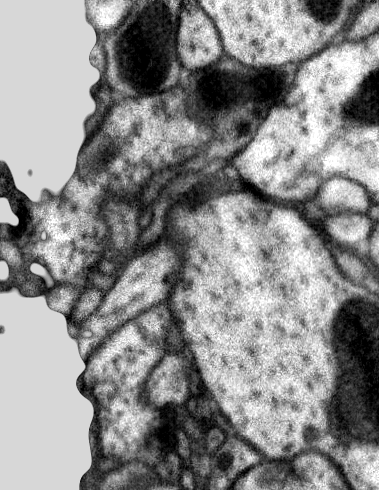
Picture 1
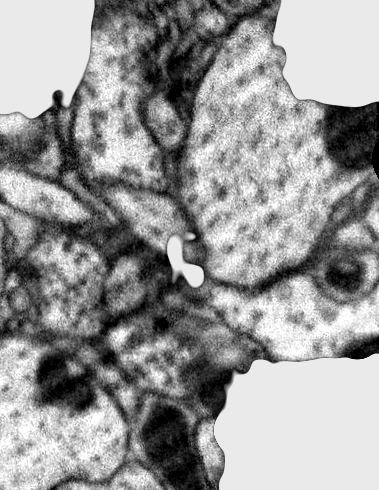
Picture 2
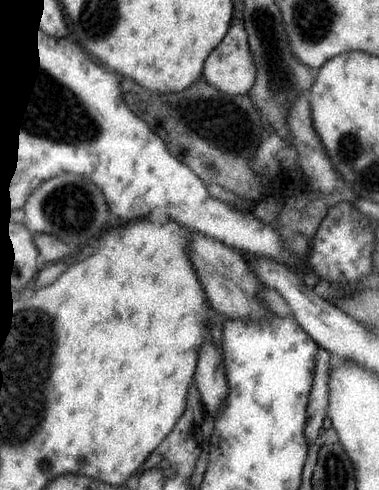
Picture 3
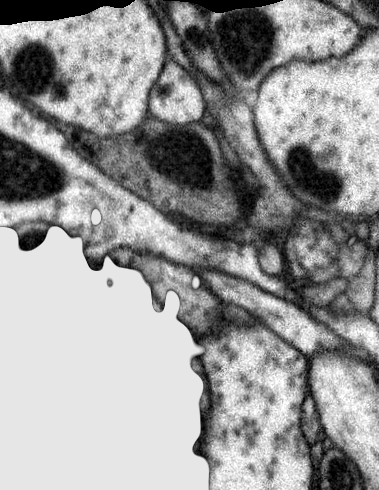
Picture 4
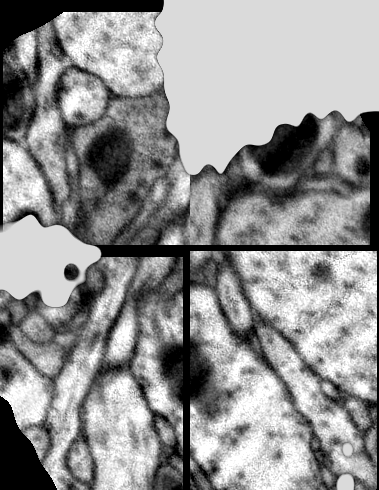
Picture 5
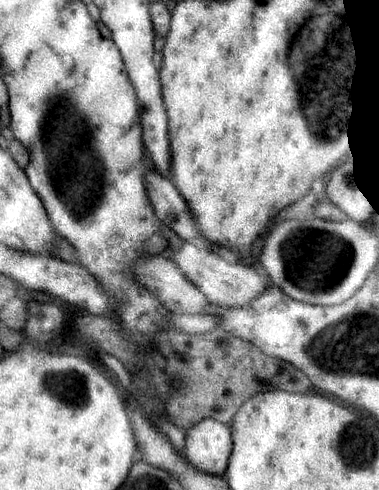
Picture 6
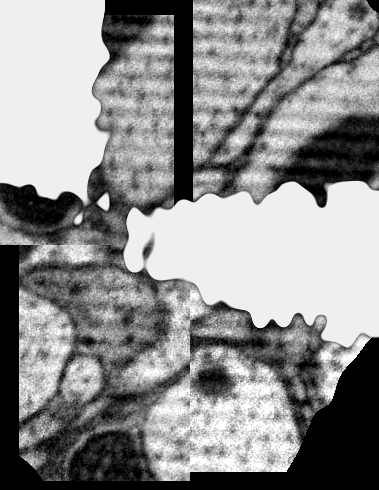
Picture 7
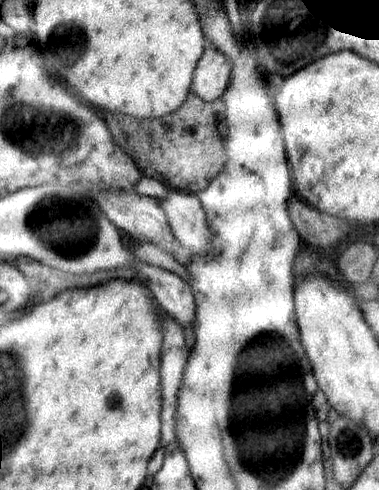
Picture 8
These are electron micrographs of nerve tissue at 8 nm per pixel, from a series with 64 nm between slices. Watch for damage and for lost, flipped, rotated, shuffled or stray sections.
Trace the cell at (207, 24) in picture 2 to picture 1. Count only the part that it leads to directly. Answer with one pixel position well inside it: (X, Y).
(234, 455)

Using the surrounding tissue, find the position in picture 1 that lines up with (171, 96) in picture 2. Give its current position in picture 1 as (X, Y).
(187, 395)

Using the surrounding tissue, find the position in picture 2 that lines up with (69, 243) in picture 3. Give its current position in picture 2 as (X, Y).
(338, 237)

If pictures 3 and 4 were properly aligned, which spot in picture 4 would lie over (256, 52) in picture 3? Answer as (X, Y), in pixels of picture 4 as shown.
(196, 76)

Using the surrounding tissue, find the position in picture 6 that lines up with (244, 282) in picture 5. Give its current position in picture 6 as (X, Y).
(178, 195)

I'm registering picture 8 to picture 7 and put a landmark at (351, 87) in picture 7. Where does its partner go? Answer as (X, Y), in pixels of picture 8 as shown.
(225, 483)

